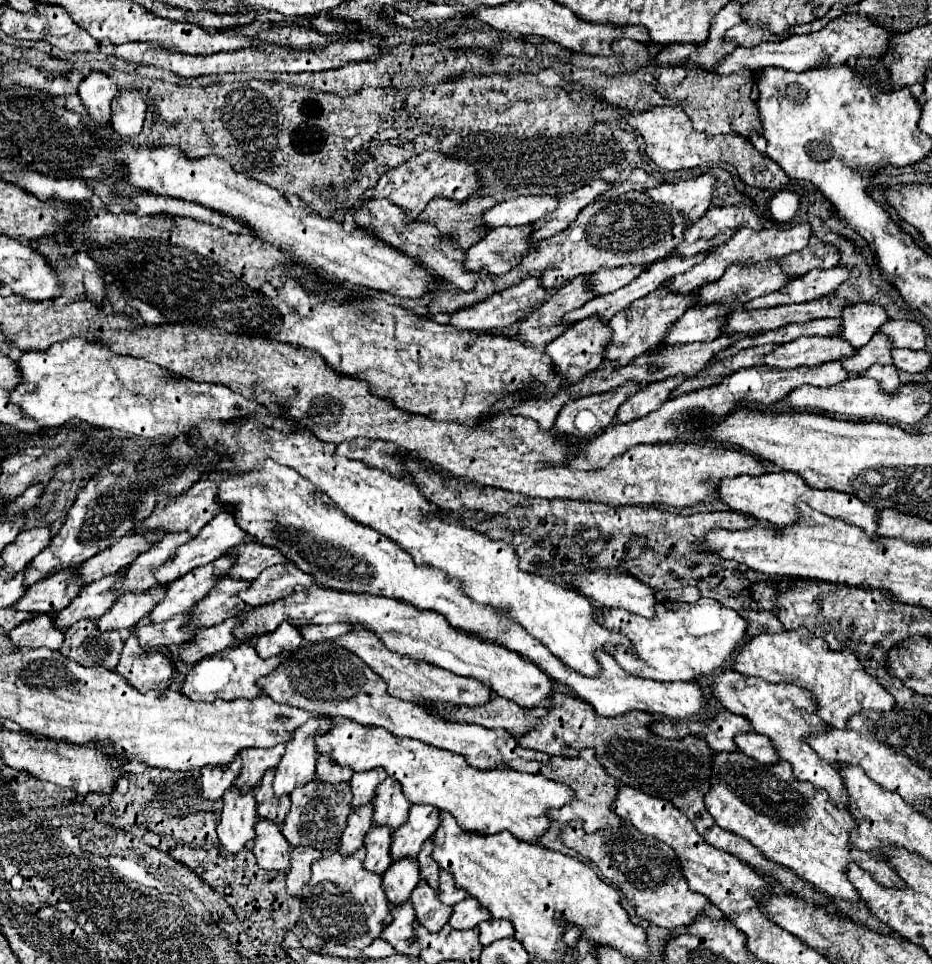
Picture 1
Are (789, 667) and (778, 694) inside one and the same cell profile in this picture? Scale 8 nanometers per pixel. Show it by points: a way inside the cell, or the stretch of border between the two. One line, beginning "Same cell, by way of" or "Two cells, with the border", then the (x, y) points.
Two cells, with the border (734, 670), (749, 678), (760, 678), (769, 684), (785, 683), (807, 689), (818, 702), (820, 719), (830, 723), (831, 728)

